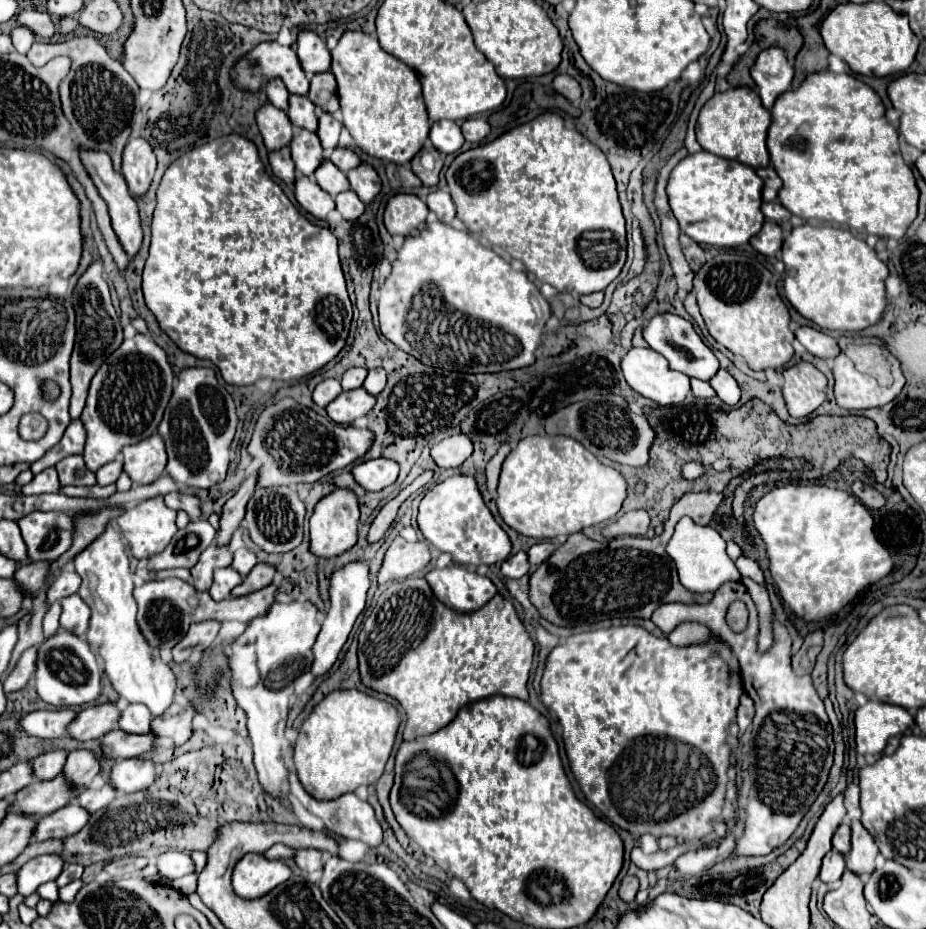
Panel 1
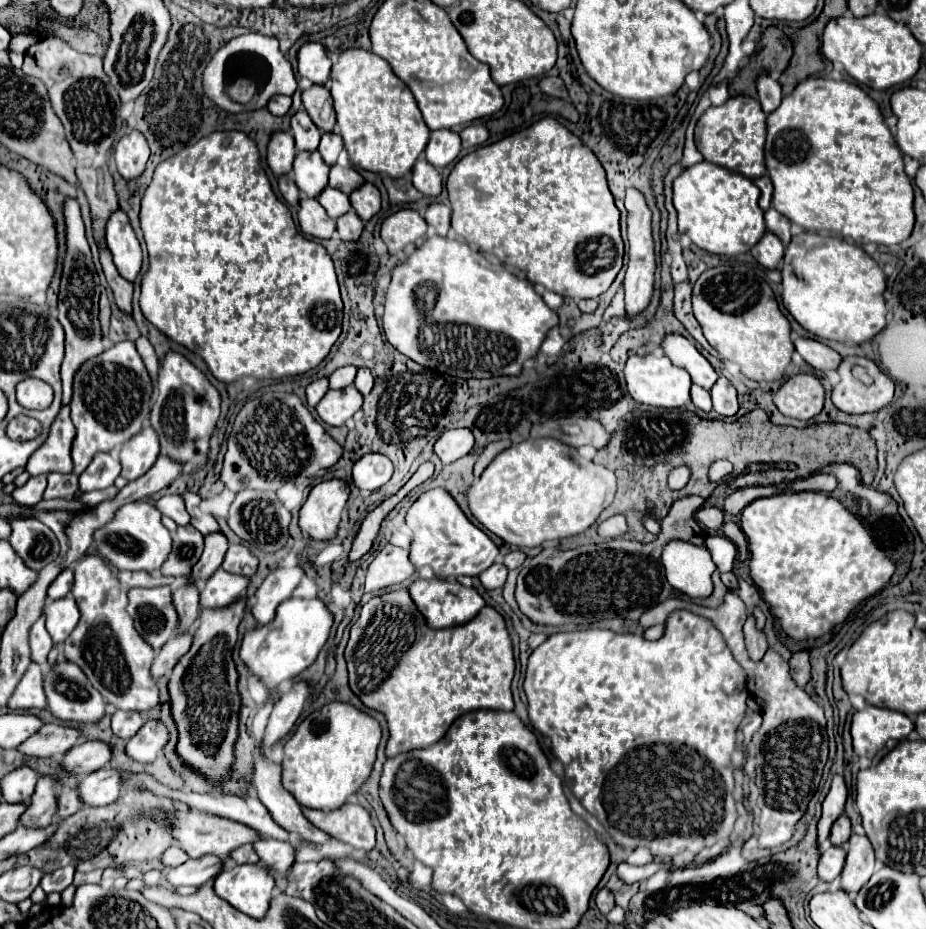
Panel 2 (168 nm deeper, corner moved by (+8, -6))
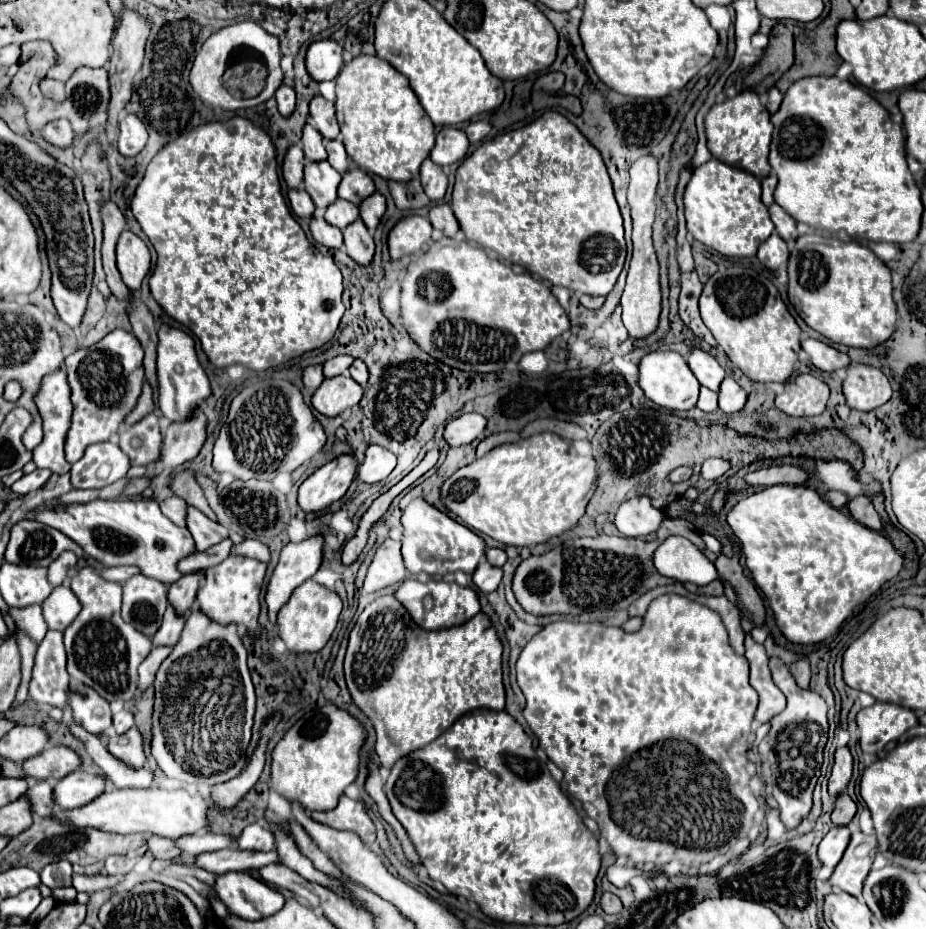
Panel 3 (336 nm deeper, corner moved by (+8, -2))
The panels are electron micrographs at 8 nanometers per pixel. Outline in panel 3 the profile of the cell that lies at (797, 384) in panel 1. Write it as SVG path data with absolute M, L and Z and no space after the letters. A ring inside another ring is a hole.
M800 374L784 384L784 392L776 396L776 406L788 416L818 416L826 408L828 394L828 386L822 380Z

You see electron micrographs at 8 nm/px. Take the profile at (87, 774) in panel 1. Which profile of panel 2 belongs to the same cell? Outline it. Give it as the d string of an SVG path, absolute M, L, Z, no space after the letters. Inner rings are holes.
M42 776L36 784L36 790L20 816L20 824L26 828L46 828L54 822L56 814L56 780Z

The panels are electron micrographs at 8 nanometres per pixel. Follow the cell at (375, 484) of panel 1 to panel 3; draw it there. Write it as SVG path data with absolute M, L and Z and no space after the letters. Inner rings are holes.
M370 446L366 450L366 458L358 468L358 478L368 484L376 484L384 480L396 466L396 456L382 446Z

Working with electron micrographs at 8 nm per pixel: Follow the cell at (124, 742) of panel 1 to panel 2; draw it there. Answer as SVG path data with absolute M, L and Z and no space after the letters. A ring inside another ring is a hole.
M86 740L82 744L72 746L68 754L60 760L60 766L64 772L70 772L74 776L86 776L110 762L110 746L106 746L100 740Z

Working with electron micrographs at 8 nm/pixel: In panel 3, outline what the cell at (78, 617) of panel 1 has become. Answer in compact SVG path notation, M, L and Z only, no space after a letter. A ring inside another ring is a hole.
M56 586L42 604L44 620L52 630L66 630L80 612L80 602L68 586Z

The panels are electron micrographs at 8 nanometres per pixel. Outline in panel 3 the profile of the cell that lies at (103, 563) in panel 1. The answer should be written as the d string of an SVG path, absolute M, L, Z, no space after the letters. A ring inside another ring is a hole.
M94 566L78 570L78 576L72 578L70 588L80 600L82 612L64 630L68 674L86 686L92 686L108 702L132 700L138 688L138 664L150 654L152 640L122 620L122 586L118 582L106 582Z

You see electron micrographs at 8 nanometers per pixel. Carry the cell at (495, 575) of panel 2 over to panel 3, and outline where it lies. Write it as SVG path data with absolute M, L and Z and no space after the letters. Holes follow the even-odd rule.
M482 560L472 576L474 584L478 590L482 590L484 594L488 592L494 592L498 586L500 586L500 580L502 580L502 568L496 568L492 566L488 560Z

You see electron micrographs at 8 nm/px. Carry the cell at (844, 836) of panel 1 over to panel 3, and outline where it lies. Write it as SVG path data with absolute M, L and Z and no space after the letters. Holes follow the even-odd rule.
M842 794L840 798L836 798L836 806L832 812L832 824L834 826L848 826L850 820L856 814L856 804L852 802L852 798L848 794Z

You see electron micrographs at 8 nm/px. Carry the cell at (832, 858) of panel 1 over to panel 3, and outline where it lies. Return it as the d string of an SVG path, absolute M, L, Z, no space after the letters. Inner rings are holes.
M846 826L842 828L832 828L820 842L818 846L818 858L824 866L830 866L834 868L840 858L844 856L846 852L846 846L848 846L848 840L850 840L850 830Z

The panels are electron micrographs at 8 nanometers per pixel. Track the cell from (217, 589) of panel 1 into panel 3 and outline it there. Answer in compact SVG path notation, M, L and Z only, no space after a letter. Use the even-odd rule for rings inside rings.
M226 558L222 564L206 570L206 578L198 590L200 610L220 624L238 624L250 634L258 632L258 614L260 614L260 588L264 582L266 564L252 558Z

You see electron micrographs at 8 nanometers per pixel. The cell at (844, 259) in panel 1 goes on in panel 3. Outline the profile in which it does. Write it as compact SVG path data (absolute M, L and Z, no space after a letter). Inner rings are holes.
M822 234L798 236L788 260L788 300L810 328L838 344L854 348L874 348L886 342L896 328L890 270L880 258L876 258L876 254L870 248L858 242L842 242L834 236Z

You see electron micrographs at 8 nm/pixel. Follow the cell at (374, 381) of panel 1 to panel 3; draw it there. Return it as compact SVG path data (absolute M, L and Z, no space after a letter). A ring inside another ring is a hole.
M354 360L354 364L350 366L350 376L360 384L360 386L366 386L366 382L368 382L368 368L366 368L366 364L362 362L362 360Z

